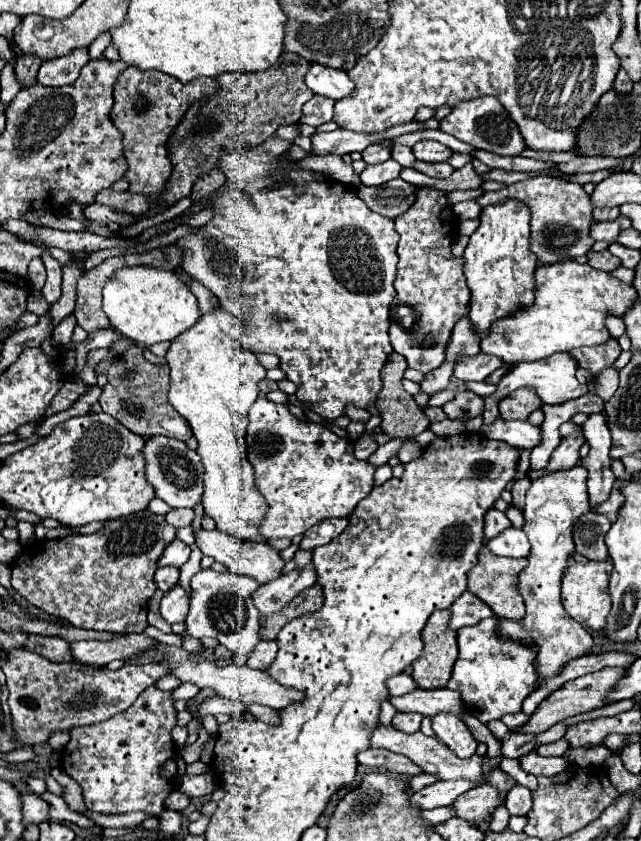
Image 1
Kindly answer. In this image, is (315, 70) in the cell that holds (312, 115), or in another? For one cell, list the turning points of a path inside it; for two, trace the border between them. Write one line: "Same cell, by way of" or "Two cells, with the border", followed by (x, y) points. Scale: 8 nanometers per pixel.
Two cells, with the border (314, 94), (324, 95), (324, 98), (334, 99), (335, 101)

